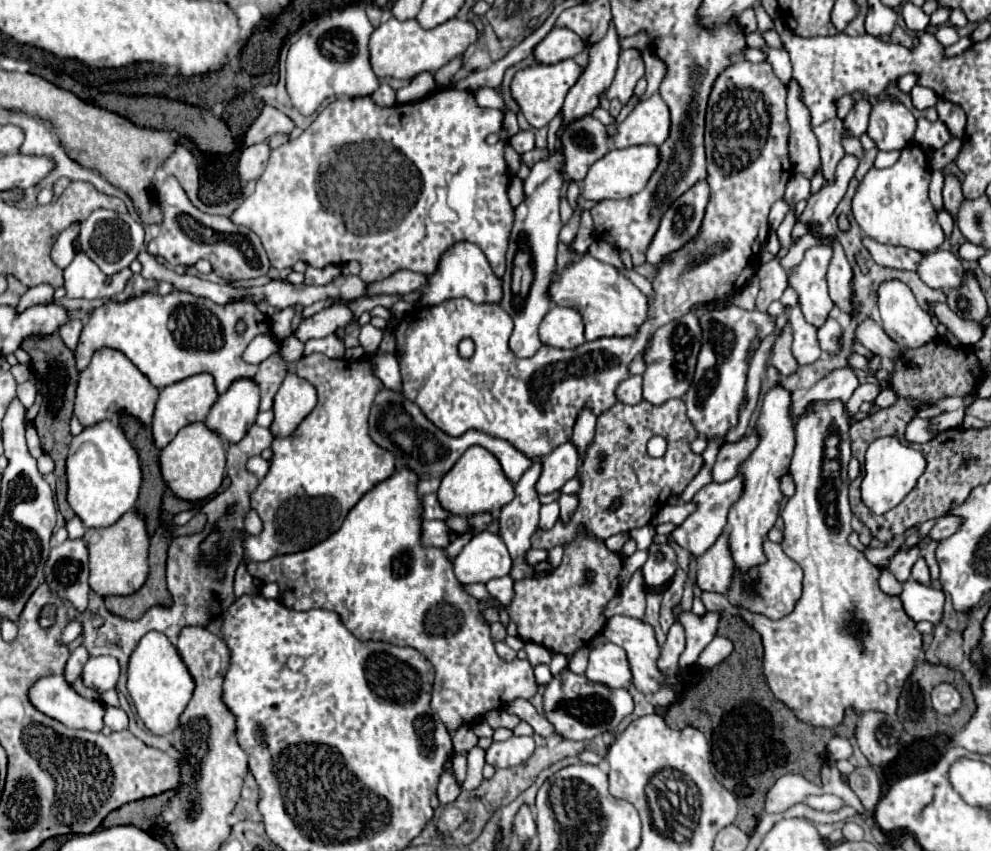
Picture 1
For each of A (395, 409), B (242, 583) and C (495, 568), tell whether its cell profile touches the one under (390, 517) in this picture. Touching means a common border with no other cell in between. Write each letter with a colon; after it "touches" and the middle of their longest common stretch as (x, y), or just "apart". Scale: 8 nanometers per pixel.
A: touches (410, 470)
B: touches (251, 574)
C: touches (454, 574)

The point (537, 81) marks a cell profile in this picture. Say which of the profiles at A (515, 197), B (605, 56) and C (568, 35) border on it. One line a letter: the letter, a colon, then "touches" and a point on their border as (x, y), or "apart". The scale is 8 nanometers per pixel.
A: apart
B: touches (571, 87)
C: touches (553, 62)

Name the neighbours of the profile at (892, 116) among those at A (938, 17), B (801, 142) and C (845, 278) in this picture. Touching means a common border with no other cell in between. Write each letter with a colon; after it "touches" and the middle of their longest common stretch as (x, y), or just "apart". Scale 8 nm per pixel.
A: apart
B: apart
C: apart

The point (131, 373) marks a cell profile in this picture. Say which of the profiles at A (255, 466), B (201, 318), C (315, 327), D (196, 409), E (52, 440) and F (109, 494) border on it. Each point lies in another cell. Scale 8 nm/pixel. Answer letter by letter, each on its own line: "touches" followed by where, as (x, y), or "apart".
A: apart
B: touches (127, 358)
C: apart
D: touches (154, 408)
E: touches (75, 393)
F: touches (99, 422)

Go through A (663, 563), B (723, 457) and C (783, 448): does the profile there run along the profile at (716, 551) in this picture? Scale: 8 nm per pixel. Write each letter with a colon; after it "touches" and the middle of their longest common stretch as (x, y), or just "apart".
A: apart
B: apart
C: touches (729, 549)

